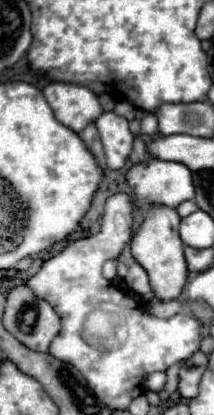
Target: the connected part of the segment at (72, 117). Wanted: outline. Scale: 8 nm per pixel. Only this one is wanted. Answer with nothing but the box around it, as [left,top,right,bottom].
[43,81,103,133]

